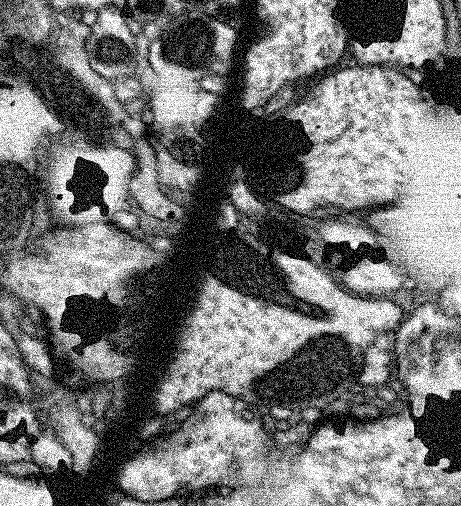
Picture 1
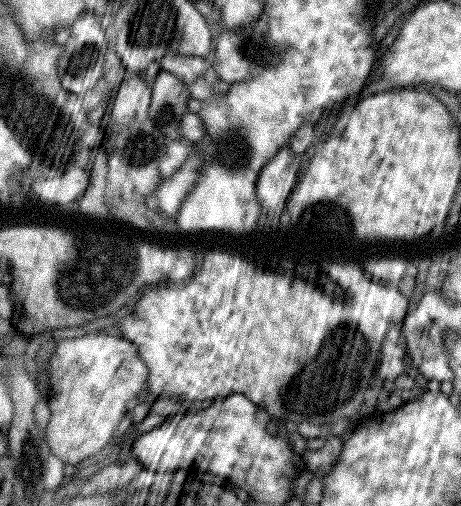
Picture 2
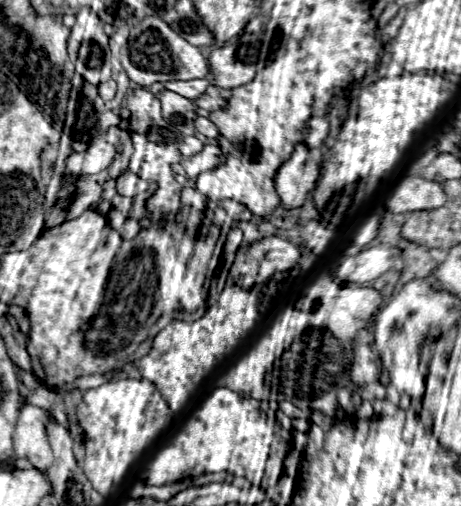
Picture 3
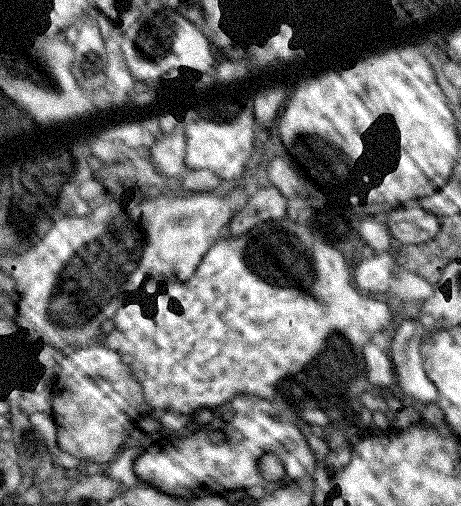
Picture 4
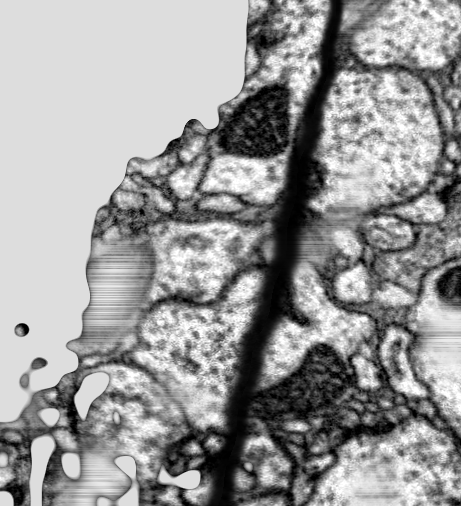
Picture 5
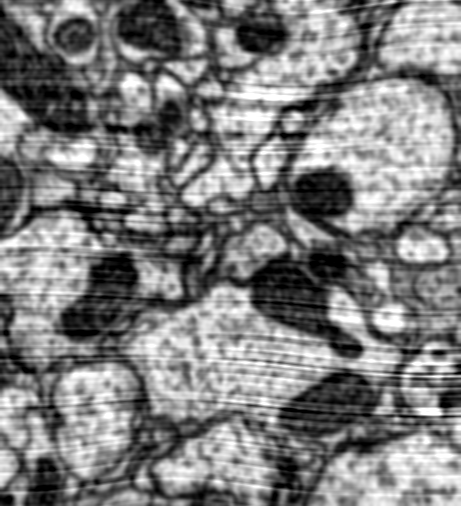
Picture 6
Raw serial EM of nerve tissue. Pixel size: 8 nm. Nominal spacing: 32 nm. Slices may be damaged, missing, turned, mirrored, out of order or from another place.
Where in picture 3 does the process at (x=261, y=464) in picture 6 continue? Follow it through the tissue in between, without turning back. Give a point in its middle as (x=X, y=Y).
(x=245, y=436)

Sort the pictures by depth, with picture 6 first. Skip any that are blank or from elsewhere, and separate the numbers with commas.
6, 3, 2, 1, 5, 4

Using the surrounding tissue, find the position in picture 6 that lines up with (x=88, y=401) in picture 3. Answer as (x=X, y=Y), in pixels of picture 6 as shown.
(x=64, y=382)

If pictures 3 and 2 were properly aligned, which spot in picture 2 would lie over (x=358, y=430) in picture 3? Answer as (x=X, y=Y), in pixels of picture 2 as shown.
(x=382, y=422)

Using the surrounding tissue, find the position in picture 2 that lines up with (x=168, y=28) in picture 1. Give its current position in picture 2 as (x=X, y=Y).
(x=134, y=6)

